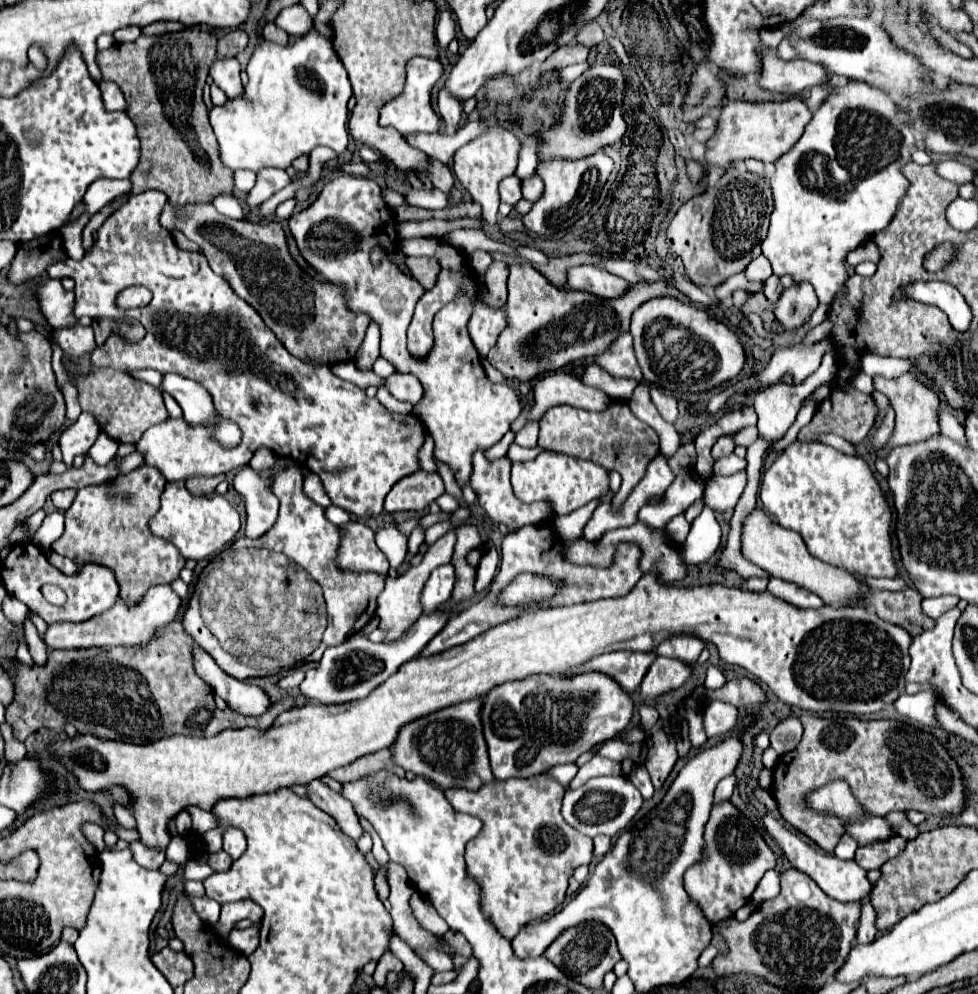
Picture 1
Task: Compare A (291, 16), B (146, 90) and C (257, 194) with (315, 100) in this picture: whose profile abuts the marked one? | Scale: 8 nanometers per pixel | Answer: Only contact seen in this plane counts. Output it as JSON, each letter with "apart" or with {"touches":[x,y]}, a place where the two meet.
{"A":{"touches":[304,32]},"B":{"touches":[216,142]},"C":{"touches":[271,168]}}

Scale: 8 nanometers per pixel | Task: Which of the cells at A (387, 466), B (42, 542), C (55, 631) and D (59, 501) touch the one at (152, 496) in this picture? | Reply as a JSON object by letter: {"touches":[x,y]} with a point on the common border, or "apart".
{"A":{"touches":[158,469]},"B":{"touches":[62,532]},"C":{"touches":[143,597]},"D":{"touches":[72,502]}}

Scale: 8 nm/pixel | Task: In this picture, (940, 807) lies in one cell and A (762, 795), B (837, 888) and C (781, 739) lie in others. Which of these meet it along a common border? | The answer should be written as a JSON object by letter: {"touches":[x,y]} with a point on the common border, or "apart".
{"A":{"touches":[774,800]},"B":{"touches":[823,849]},"C":{"touches":[800,738]}}

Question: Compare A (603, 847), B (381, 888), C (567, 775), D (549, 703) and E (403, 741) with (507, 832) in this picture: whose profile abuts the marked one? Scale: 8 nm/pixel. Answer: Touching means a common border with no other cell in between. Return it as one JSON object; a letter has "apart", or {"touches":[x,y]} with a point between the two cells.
{"A":{"touches":[592,848]},"B":"apart","C":{"touches":[556,780]},"D":{"touches":[520,777]},"E":{"touches":[469,789]}}

